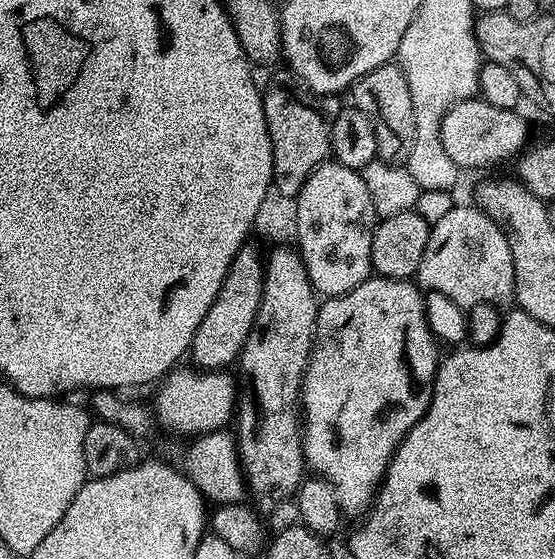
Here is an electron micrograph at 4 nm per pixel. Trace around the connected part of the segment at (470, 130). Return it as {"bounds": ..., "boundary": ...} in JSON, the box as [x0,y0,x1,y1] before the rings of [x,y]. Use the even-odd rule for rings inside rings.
{"bounds":[440,98,528,170],"boundary":[[[481,98],[465,100],[452,106],[448,114],[444,114],[444,122],[440,126],[440,142],[444,142],[448,158],[456,162],[459,170],[486,168],[501,160],[513,161],[528,144],[526,120],[520,113],[521,111],[513,108],[492,106]]]}

